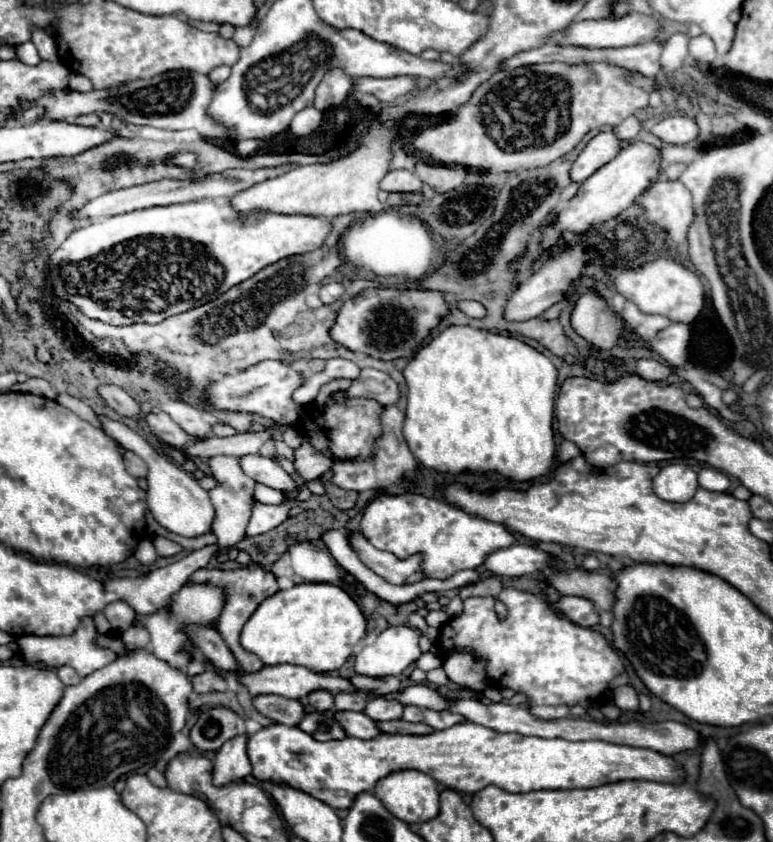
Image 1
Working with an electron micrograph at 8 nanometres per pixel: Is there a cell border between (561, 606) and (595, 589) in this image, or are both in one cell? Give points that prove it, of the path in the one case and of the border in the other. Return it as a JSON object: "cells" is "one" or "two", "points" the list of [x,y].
{"cells":"two","points":[[563,596],[578,596],[590,598],[590,601],[594,602],[594,607],[597,609],[597,612],[599,613],[599,624]]}

